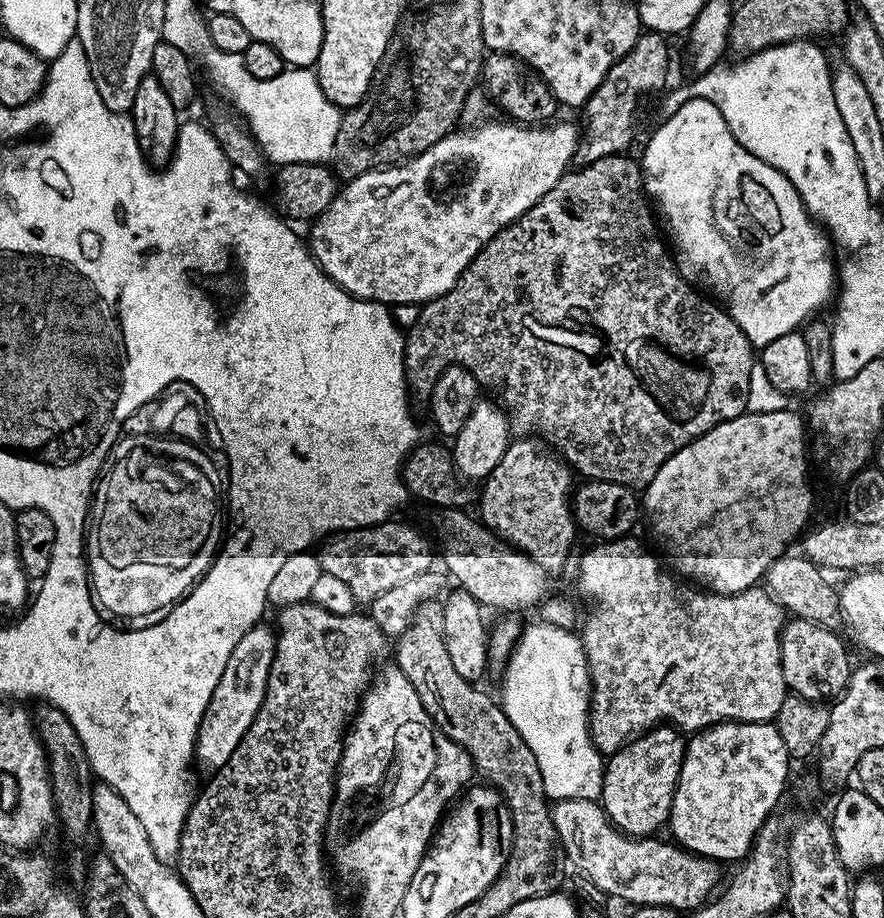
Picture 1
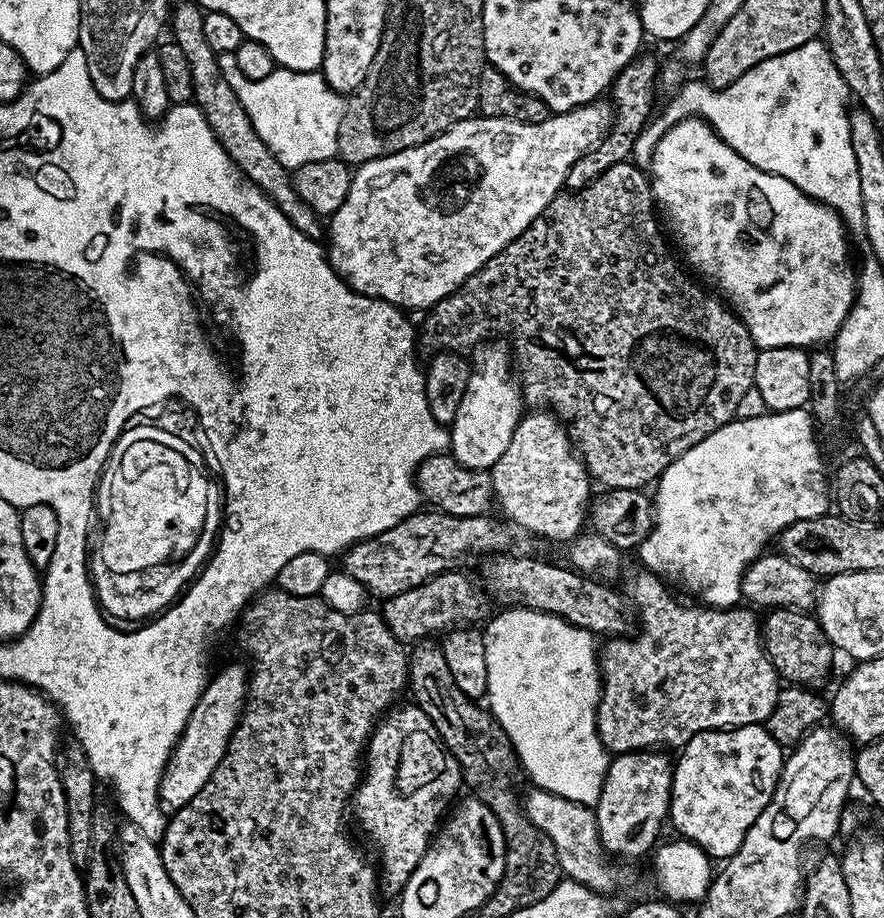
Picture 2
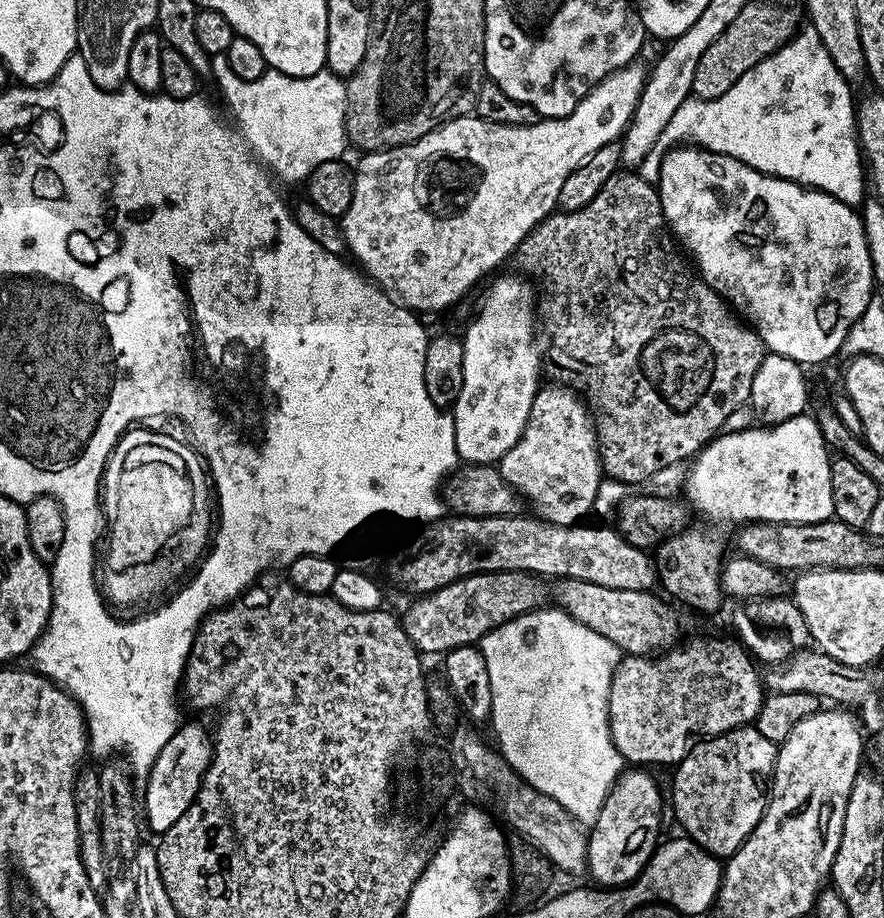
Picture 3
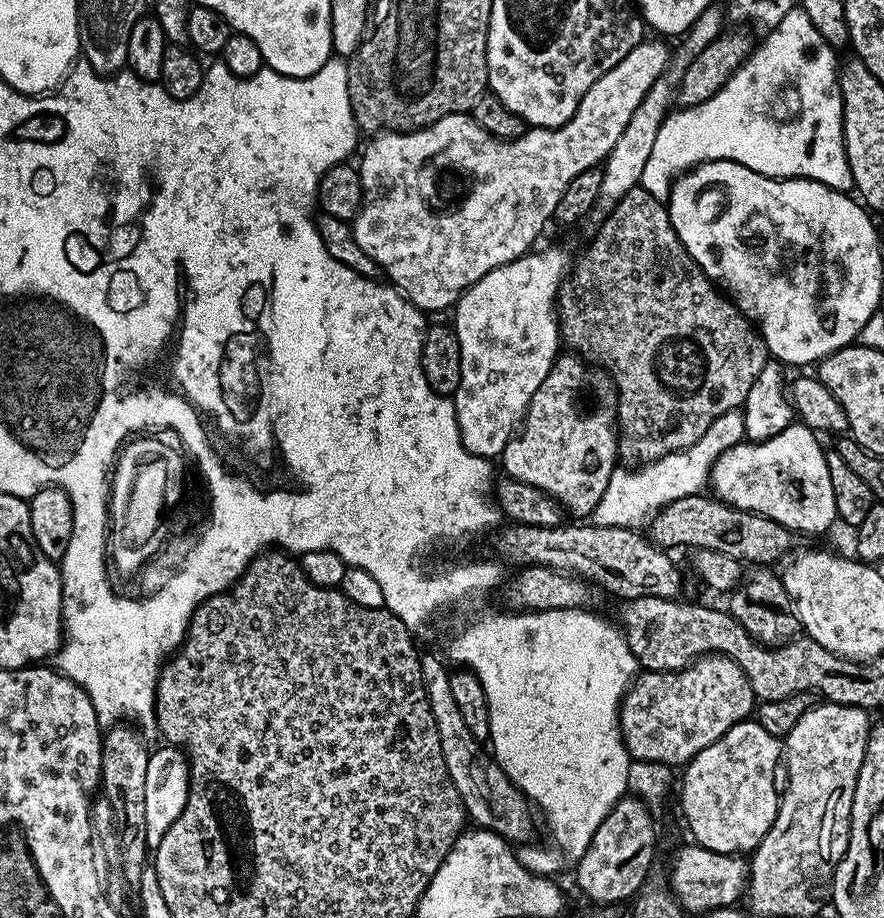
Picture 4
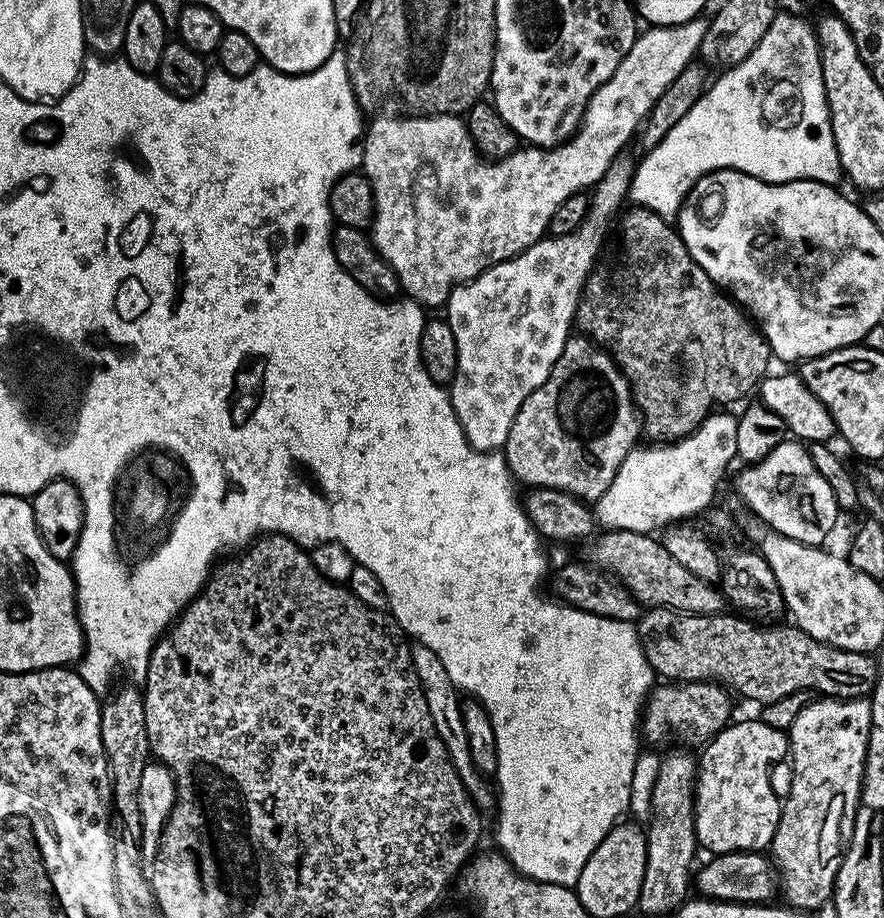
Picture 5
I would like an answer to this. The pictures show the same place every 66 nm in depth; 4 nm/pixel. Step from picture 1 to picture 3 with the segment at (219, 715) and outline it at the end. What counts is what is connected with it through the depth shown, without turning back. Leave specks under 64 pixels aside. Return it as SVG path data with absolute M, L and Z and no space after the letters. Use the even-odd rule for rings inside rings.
M181 723L176 732L162 746L154 766L148 771L142 788L142 812L146 817L146 828L155 834L162 834L186 814L186 810L194 802L194 798L200 789L200 783L204 772L212 761L213 737L200 724ZM148 815L148 816L147 816Z

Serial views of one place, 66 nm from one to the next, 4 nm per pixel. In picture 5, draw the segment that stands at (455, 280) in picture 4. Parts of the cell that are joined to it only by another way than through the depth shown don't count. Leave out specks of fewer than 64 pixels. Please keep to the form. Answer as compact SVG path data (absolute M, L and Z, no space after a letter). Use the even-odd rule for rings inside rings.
M697 18L688 20L685 24L652 26L647 29L649 32L641 31L637 35L634 46L630 46L626 58L622 58L622 62L618 62L618 70L614 70L614 74L610 74L607 82L602 86L598 86L596 93L589 98L588 104L584 108L584 116L580 120L580 127L571 133L570 138L565 139L564 143L558 148L521 146L515 152L508 153L507 156L491 160L481 156L475 142L472 140L472 135L468 132L467 123L456 114L449 114L447 116L437 116L435 114L380 116L369 128L367 125L366 135L362 140L362 147L364 149L362 172L363 175L368 177L370 186L374 190L374 206L376 207L376 212L372 215L370 235L372 244L380 251L382 258L386 258L386 262L390 262L394 274L398 274L401 289L421 306L429 306L428 304L447 305L448 295L451 294L457 284L463 284L472 280L478 274L485 272L487 268L492 268L498 262L508 260L512 256L517 256L520 252L525 252L531 244L538 243L545 233L548 232L548 223L550 222L550 218L554 218L554 210L558 210L558 206L562 206L562 202L566 202L566 198L583 193L585 190L595 186L606 174L609 166L623 153L620 151L627 146L628 139L631 136L633 139L637 135L638 129L641 127L642 122L647 119L648 112L658 102L659 96L671 86L671 83L678 78L678 74L699 53L700 43L707 29L708 20Z

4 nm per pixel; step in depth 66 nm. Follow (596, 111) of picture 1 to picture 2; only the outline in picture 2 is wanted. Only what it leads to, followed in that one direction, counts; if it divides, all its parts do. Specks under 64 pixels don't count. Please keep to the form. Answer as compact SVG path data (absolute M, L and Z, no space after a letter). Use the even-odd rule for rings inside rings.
M637 54L616 75L616 81L612 83L610 89L610 96L613 96L611 99L614 101L611 129L605 131L603 140L591 152L578 158L578 162L574 162L574 166L570 166L570 174L566 174L566 182L564 183L565 189L584 188L594 178L598 178L598 174L606 174L606 170L610 170L610 166L625 163L637 151L636 139L639 138L640 132L642 136L654 112L652 99L656 96L656 88L658 89L658 81L662 71L661 61L658 62L654 57L644 55Z

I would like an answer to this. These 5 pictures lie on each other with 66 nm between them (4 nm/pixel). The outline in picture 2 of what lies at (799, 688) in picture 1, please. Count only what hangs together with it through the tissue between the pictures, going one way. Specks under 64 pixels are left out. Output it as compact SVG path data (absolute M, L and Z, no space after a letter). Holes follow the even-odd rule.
M773 608L767 614L762 620L762 639L777 677L796 686L816 686L819 680L826 679L832 668L834 649L815 615L795 608Z

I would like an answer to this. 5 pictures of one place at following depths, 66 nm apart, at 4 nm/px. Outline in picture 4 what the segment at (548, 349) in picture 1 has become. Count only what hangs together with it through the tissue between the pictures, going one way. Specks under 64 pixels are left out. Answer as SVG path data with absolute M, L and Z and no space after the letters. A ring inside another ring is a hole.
M637 186L630 189L595 231L596 237L589 242L588 249L578 256L574 267L569 271L564 283L560 285L560 294L556 298L560 334L563 343L567 347L569 344L572 347L569 349L587 363L593 366L612 364L610 375L616 384L619 459L628 466L650 464L664 455L682 451L698 442L702 438L702 434L706 434L706 430L710 430L714 418L722 418L722 414L740 408L746 394L750 394L750 386L754 386L754 378L758 378L758 374L763 370L765 364L769 363L770 353L752 321L747 320L736 309L731 299L709 280L707 274L694 262L694 258L690 258L686 246L682 246L682 242L670 222L667 207L661 200L650 195L645 188Z

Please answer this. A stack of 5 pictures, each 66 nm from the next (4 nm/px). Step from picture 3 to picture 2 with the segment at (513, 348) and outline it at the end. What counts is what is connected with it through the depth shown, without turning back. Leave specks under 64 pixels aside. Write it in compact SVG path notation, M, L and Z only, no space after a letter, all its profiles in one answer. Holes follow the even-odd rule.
M481 343L475 349L474 371L469 375L466 382L466 394L462 394L462 402L458 404L458 414L450 425L450 455L467 468L490 470L494 466L494 462L498 462L498 458L502 458L506 446L510 446L510 438L514 438L514 430L522 415L522 409L520 409L522 389L519 379L514 375L514 360L510 355L509 345L492 343Z

